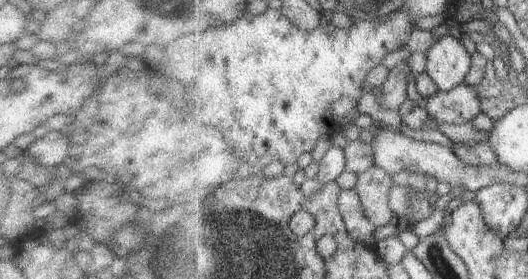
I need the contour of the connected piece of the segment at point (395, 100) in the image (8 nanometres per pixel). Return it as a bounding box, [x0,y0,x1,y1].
[376,60,410,110]

